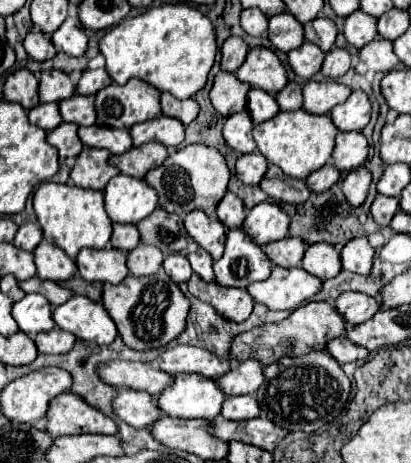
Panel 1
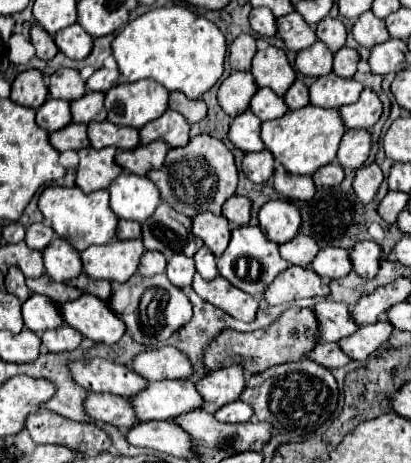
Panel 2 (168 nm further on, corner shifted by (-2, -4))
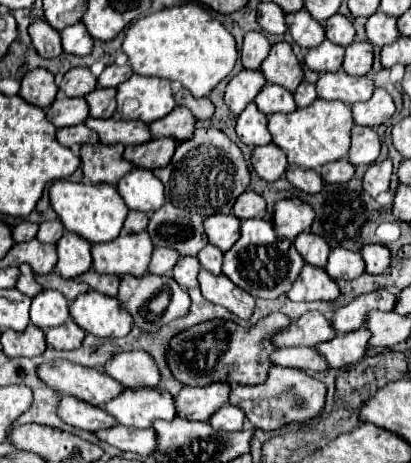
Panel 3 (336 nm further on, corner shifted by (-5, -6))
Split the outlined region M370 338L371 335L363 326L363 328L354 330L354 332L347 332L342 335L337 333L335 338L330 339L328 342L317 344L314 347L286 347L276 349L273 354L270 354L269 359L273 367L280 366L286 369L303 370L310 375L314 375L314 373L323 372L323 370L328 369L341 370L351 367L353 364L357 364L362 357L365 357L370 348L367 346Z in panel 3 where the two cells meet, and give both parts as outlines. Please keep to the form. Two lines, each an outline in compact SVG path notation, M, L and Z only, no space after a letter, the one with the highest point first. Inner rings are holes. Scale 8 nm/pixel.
M359 328L354 332L347 332L340 335L337 333L335 338L328 342L322 342L313 347L315 353L319 353L328 365L328 369L345 369L365 357L370 347L367 346L371 335L367 329Z
M286 347L276 349L270 354L271 365L280 366L286 369L303 370L314 375L317 372L328 370L328 365L323 361L319 353L315 353L313 347Z

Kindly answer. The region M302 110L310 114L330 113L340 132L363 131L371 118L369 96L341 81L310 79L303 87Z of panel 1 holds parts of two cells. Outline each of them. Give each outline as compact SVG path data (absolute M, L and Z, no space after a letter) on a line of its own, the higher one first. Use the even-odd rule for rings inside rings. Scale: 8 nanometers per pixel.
M310 79L303 87L302 110L310 114L328 114L337 104L349 98L354 89L341 81Z
M361 89L354 90L345 102L331 109L331 118L340 132L363 131L372 113L369 98Z

